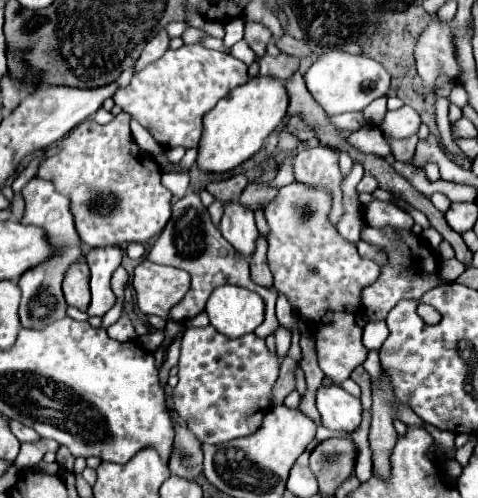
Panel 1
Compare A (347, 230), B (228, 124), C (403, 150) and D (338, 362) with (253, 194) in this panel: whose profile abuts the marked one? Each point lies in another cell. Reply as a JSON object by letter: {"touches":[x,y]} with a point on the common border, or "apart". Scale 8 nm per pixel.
{"A":"apart","B":"apart","C":"apart","D":{"touches":[273,199]}}

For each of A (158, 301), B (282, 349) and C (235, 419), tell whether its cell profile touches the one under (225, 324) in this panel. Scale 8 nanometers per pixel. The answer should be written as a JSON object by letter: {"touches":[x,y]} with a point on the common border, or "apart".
{"A":"apart","B":"apart","C":{"touches":[226,335]}}

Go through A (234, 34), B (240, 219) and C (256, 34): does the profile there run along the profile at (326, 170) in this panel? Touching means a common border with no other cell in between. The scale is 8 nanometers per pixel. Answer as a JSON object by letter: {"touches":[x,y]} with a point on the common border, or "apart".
{"A":"apart","B":"apart","C":"apart"}

